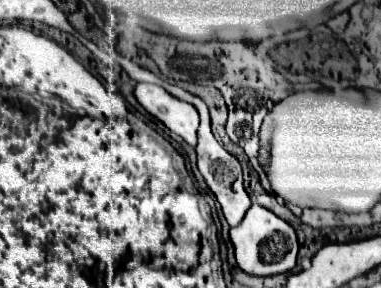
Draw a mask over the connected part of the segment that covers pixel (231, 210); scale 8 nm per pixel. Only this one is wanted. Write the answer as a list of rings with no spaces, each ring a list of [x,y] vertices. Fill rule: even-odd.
[[[119,56],[119,58],[123,58],[123,64],[121,64],[123,70],[125,70],[135,82],[153,82],[153,84],[159,84],[159,86],[163,86],[167,92],[171,92],[173,96],[177,96],[177,98],[181,98],[181,100],[193,104],[193,106],[199,110],[199,114],[201,114],[201,126],[199,126],[199,144],[195,146],[195,150],[197,150],[197,168],[199,168],[201,176],[205,178],[209,190],[217,196],[217,200],[219,200],[219,204],[221,204],[221,210],[223,210],[223,216],[225,216],[225,220],[229,222],[229,226],[237,226],[237,224],[243,220],[245,212],[249,210],[251,200],[249,200],[249,194],[247,194],[245,188],[243,188],[243,172],[241,172],[239,160],[237,160],[235,156],[231,156],[231,154],[215,140],[215,136],[213,136],[213,132],[211,132],[211,120],[209,120],[207,104],[205,104],[199,96],[195,96],[195,94],[191,94],[191,92],[187,92],[187,90],[183,90],[183,88],[179,88],[179,86],[173,86],[173,84],[161,80],[161,78],[155,76],[151,70],[141,68],[139,64],[131,62],[129,58],[125,58],[125,56]]]

